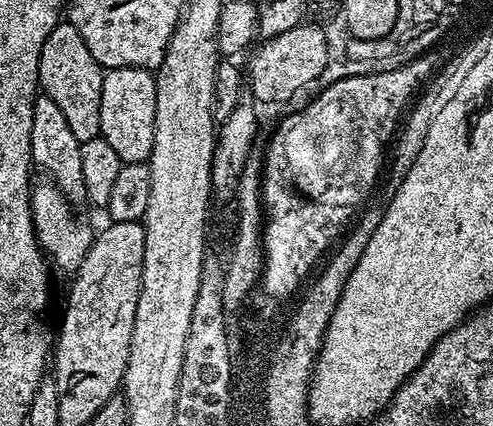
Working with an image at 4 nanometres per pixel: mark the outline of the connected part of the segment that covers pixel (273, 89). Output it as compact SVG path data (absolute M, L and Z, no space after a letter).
M310 22L298 24L276 36L266 37L262 43L259 49L256 47L250 53L251 65L245 68L245 80L249 92L263 104L283 104L286 100L293 99L329 66L324 29L319 26L317 28Z

